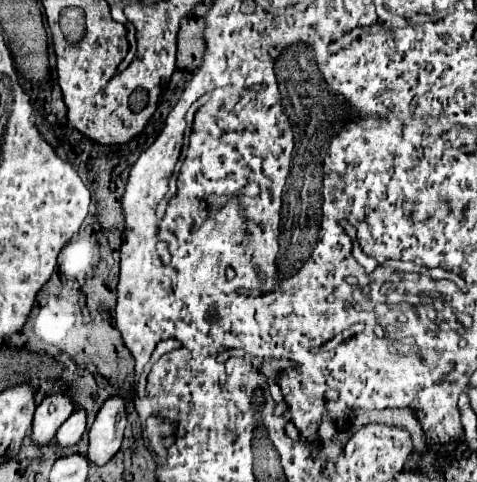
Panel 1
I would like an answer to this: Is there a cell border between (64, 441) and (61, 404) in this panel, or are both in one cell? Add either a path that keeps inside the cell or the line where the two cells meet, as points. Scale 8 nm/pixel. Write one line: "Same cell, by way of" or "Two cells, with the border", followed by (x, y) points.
Two cells, with the border (56, 438), (56, 433), (58, 432), (58, 429), (62, 426), (62, 423), (66, 422), (66, 419), (70, 418), (71, 412), (74, 412), (76, 407)

